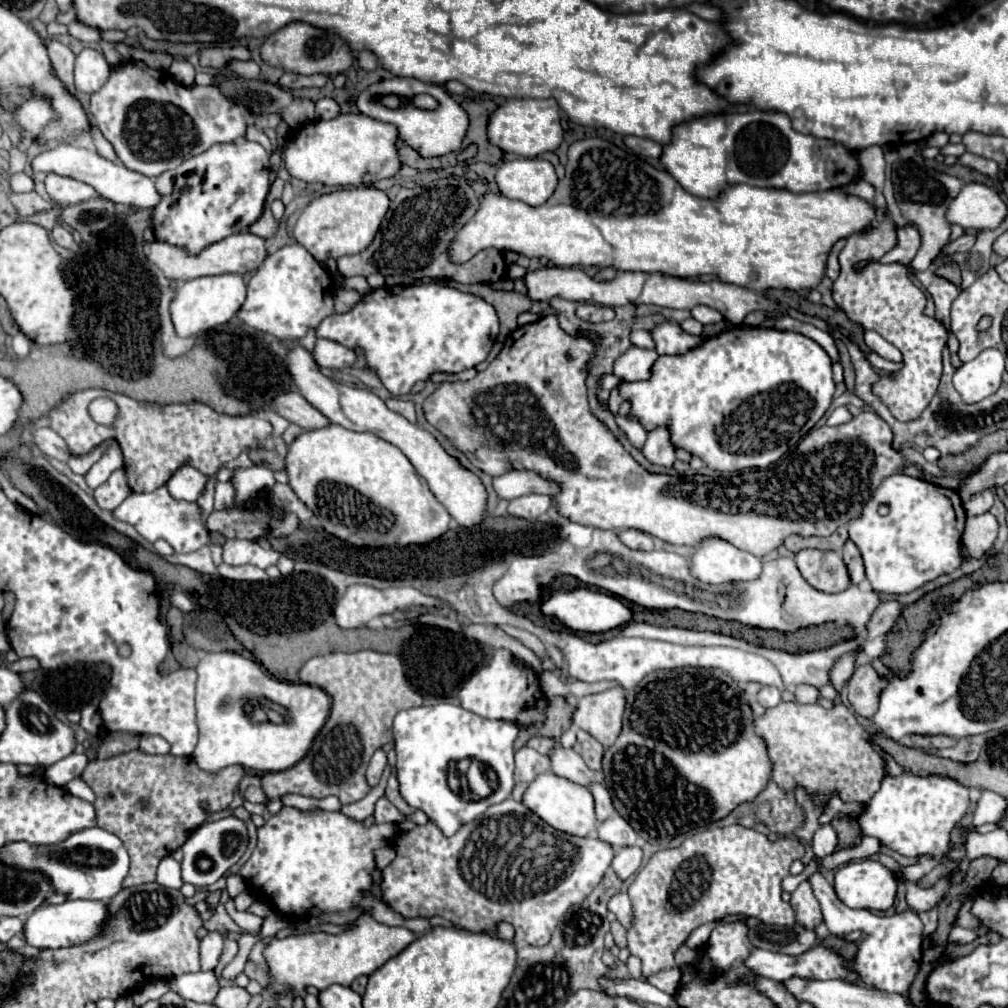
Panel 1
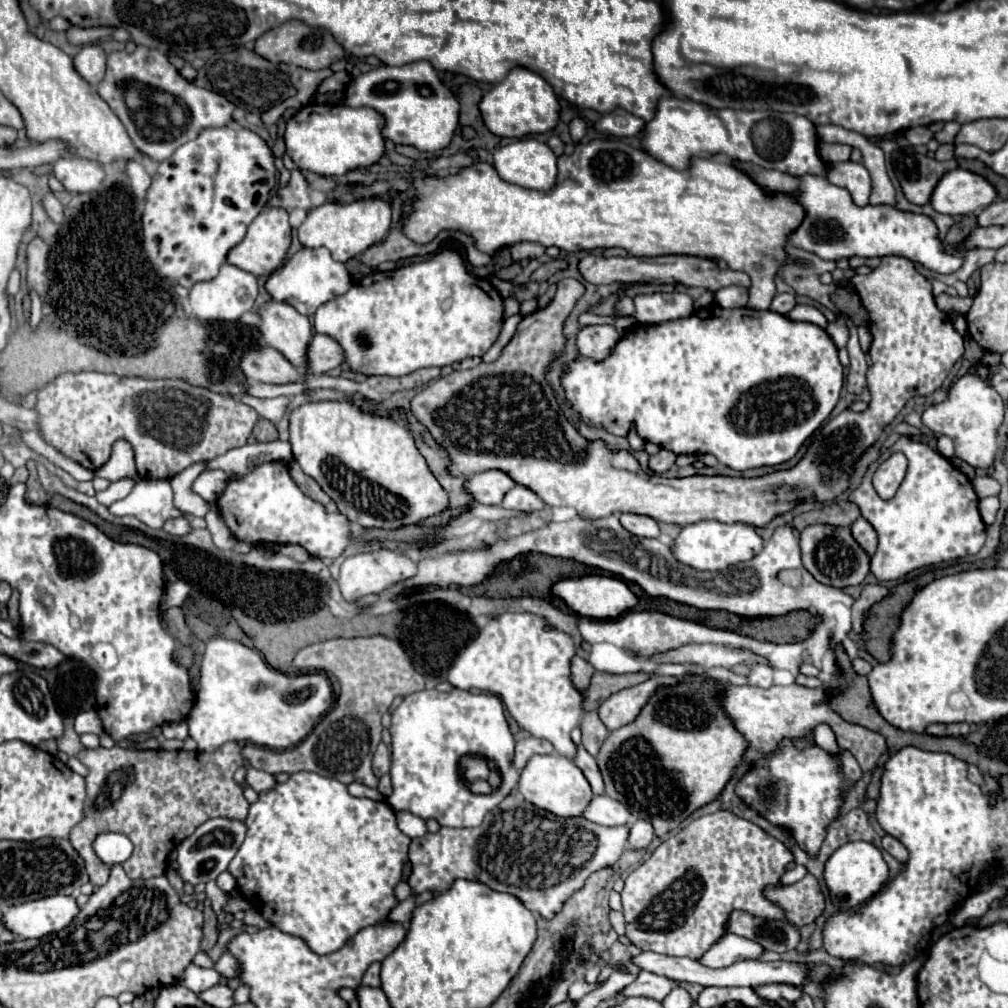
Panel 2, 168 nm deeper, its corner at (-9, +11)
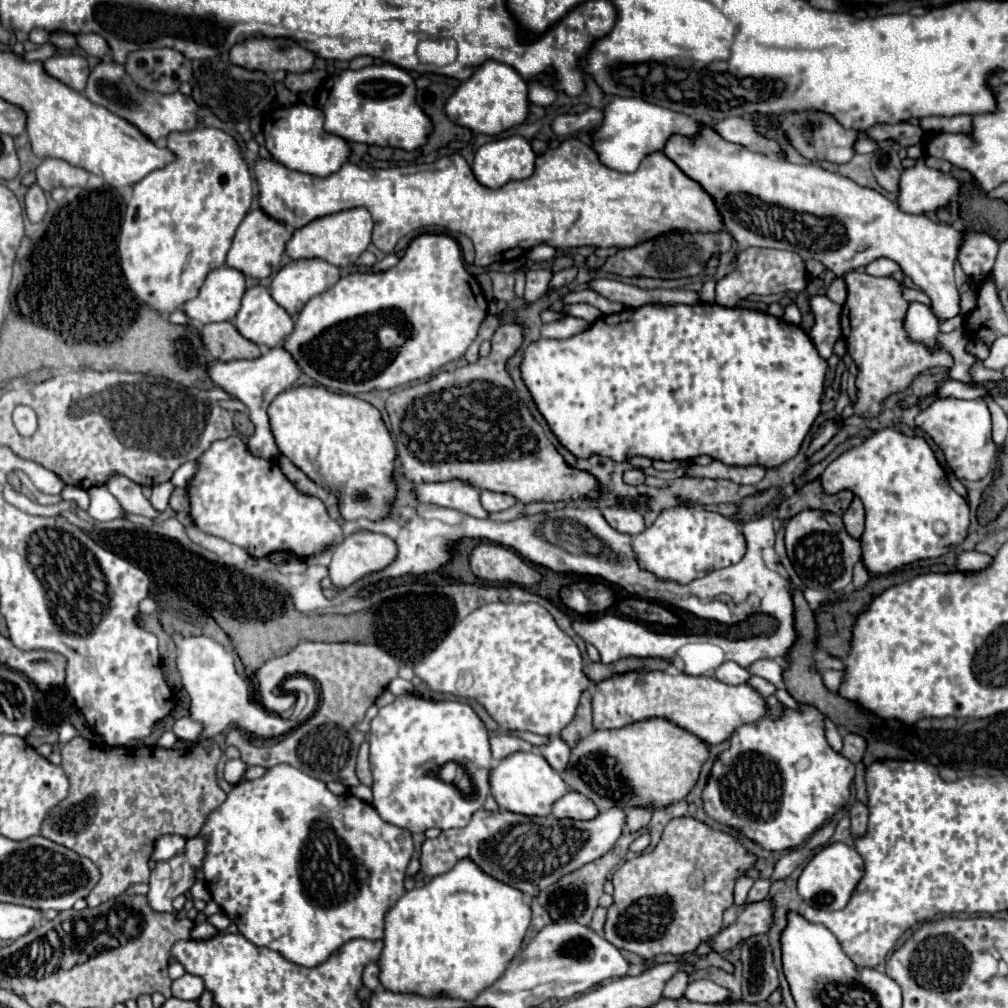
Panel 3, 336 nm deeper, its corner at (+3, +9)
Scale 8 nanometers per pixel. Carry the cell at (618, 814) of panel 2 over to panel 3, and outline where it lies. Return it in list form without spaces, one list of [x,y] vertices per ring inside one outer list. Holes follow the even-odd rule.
[[[570,791],[560,801],[554,803],[552,815],[556,819],[576,819],[576,821],[588,821],[594,819],[600,813],[596,803],[592,803],[588,797],[580,795],[578,791]]]

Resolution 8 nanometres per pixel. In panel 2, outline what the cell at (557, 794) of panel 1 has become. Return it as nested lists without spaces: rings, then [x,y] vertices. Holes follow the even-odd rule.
[[[536,755],[532,757],[520,773],[518,791],[522,797],[536,805],[538,809],[550,811],[558,817],[578,817],[584,811],[584,805],[592,799],[592,789],[586,777],[576,769],[576,765],[562,755]]]

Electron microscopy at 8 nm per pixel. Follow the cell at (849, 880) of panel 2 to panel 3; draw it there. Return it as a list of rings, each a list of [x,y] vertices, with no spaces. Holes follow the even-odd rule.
[[[832,843],[820,849],[812,857],[812,861],[804,867],[798,879],[798,893],[810,907],[824,911],[838,911],[848,905],[848,899],[852,897],[856,883],[860,883],[862,877],[864,877],[864,861],[858,855],[858,851],[854,847],[848,847],[846,843]]]

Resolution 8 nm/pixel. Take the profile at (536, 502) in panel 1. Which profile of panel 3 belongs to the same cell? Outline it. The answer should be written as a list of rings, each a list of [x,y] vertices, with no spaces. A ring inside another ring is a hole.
[[[482,491],[480,501],[482,501],[482,507],[490,513],[492,511],[504,511],[504,509],[510,509],[512,505],[516,505],[516,499],[512,495],[494,493],[494,491]]]

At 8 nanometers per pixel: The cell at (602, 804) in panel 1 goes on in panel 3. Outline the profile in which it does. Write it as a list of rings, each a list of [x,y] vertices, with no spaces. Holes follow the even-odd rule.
[[[550,737],[550,743],[540,747],[544,759],[556,769],[556,771],[564,771],[564,767],[568,767],[568,755],[570,755],[570,747],[560,739],[560,737]]]

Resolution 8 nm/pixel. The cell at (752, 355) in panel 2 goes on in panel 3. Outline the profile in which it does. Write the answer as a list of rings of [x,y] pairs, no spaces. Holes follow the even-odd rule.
[[[696,303],[696,305],[672,305],[672,307],[660,307],[660,305],[644,305],[640,309],[624,309],[620,313],[602,315],[596,319],[590,329],[584,333],[578,333],[570,339],[540,339],[532,345],[528,345],[524,353],[524,361],[520,365],[522,379],[526,387],[530,389],[540,413],[546,417],[550,429],[560,439],[562,445],[566,445],[576,457],[590,457],[590,455],[604,455],[614,461],[626,461],[628,457],[642,455],[648,459],[662,459],[662,461],[690,461],[698,455],[708,455],[716,461],[722,461],[730,467],[748,467],[758,465],[764,469],[780,467],[788,459],[792,459],[804,437],[808,435],[814,419],[820,413],[820,399],[824,391],[824,375],[826,375],[828,363],[820,359],[820,353],[816,347],[812,347],[812,339],[804,333],[802,327],[790,325],[784,319],[772,317],[768,313],[752,311],[752,309],[726,309],[716,303]]]

